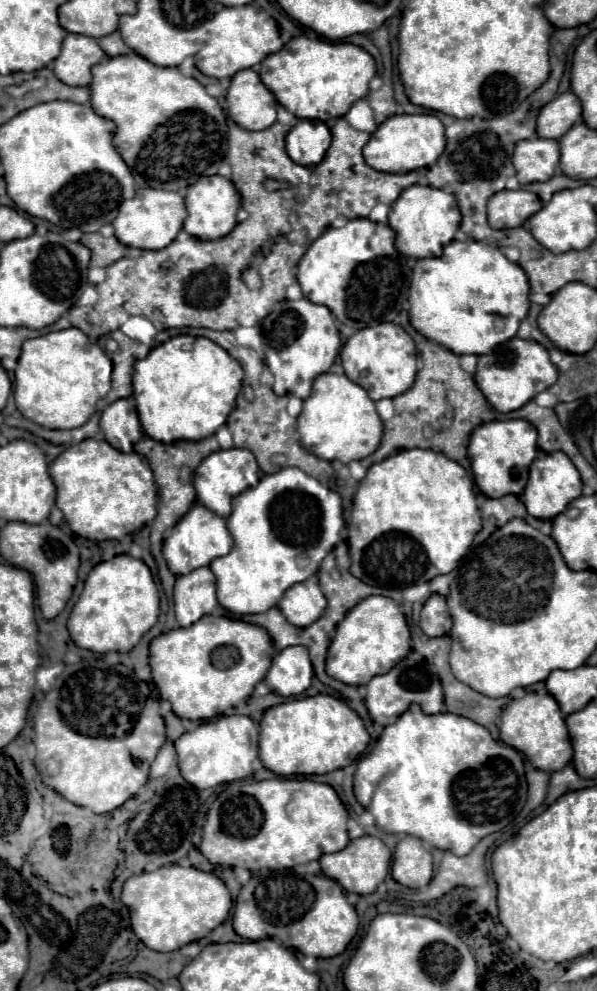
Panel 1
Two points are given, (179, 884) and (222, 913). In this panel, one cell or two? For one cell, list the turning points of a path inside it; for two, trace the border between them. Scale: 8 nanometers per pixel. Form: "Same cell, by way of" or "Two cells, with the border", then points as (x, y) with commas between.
Same cell, by way of (200, 904)

